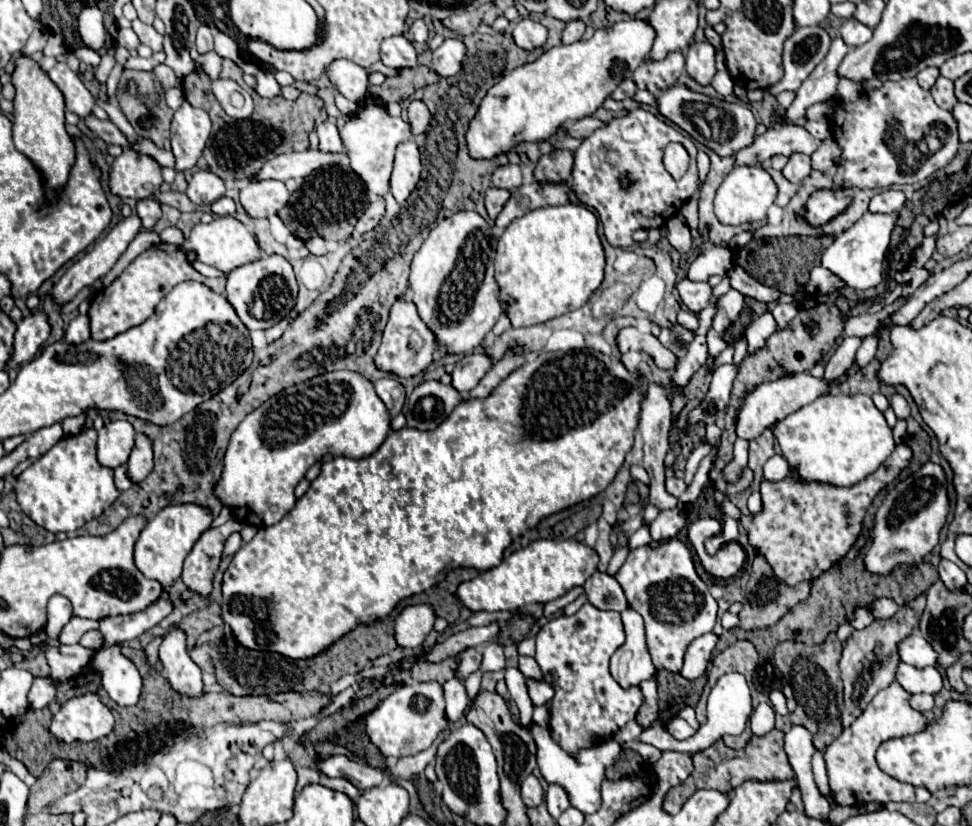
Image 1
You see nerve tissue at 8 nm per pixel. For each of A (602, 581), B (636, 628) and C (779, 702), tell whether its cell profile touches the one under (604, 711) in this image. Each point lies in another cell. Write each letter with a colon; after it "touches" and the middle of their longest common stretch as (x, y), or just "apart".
A: touches (602, 608)
B: touches (613, 653)
C: apart

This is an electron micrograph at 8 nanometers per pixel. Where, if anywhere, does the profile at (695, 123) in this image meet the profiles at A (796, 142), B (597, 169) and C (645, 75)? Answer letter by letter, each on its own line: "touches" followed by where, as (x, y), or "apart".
A: touches (746, 146)
B: touches (682, 131)
C: touches (666, 88)

